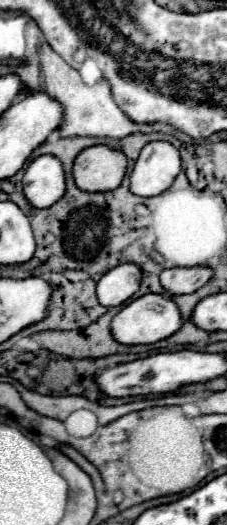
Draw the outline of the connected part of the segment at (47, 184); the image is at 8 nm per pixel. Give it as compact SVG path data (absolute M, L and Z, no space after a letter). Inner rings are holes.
M45 154L25 170L23 192L35 208L49 208L65 194L65 168L57 156Z

